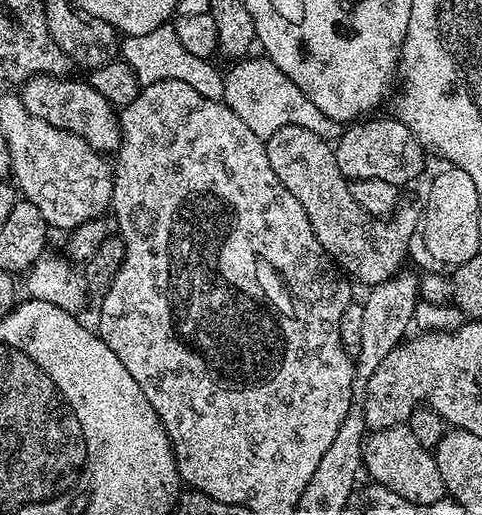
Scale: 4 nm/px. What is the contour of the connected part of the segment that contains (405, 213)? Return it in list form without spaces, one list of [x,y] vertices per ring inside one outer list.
[[[298,125],[283,127],[271,135],[266,146],[270,169],[274,169],[278,181],[298,197],[298,205],[306,209],[318,245],[322,245],[337,267],[347,272],[357,284],[375,285],[401,274],[403,267],[400,266],[408,255],[408,242],[415,231],[417,234],[422,219],[417,204],[415,207],[408,201],[401,202],[389,219],[366,213],[348,192],[349,180],[338,169],[333,144],[318,137],[318,133],[310,133],[310,129]]]

